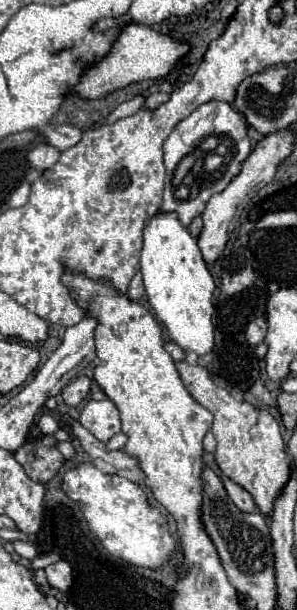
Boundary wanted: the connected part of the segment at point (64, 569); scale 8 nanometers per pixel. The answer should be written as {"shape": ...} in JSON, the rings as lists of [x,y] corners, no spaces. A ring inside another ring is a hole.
{"shape":[[[57,561],[53,565],[47,565],[45,573],[51,587],[59,591],[69,591],[73,587],[73,569],[67,561]]]}

